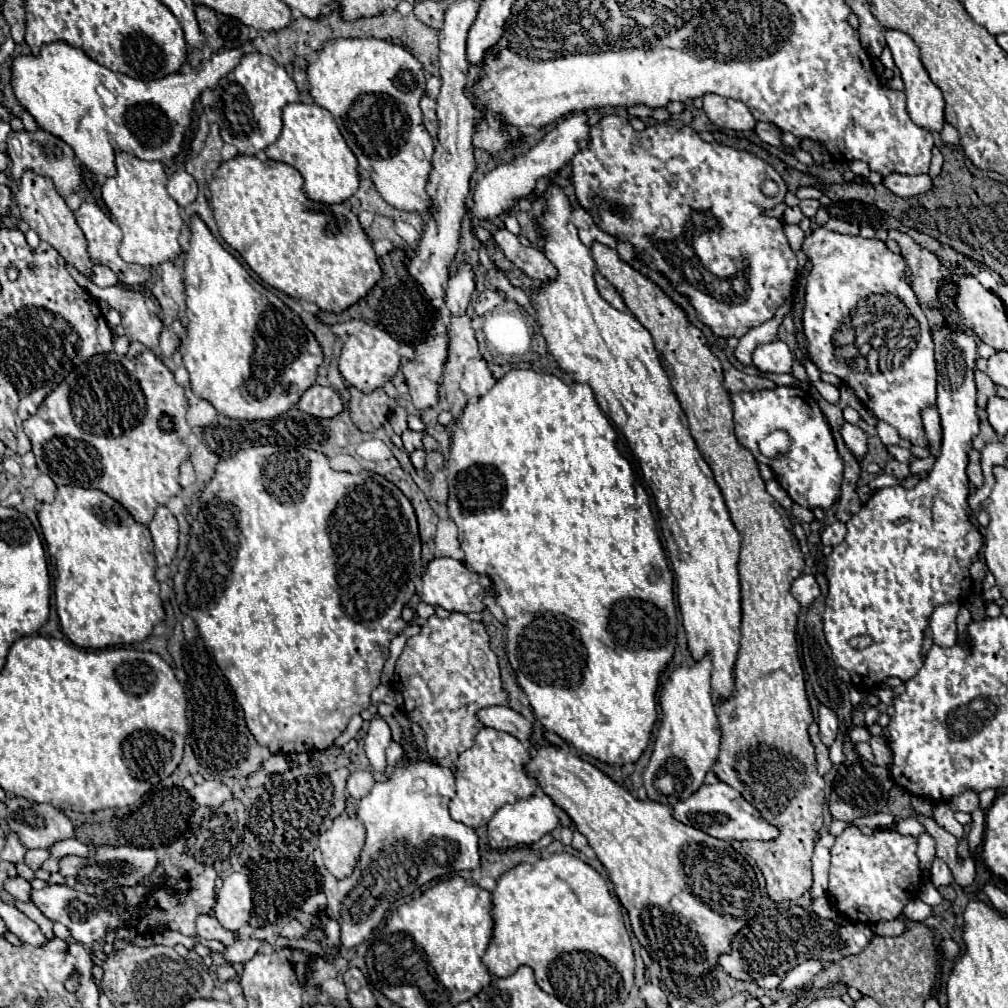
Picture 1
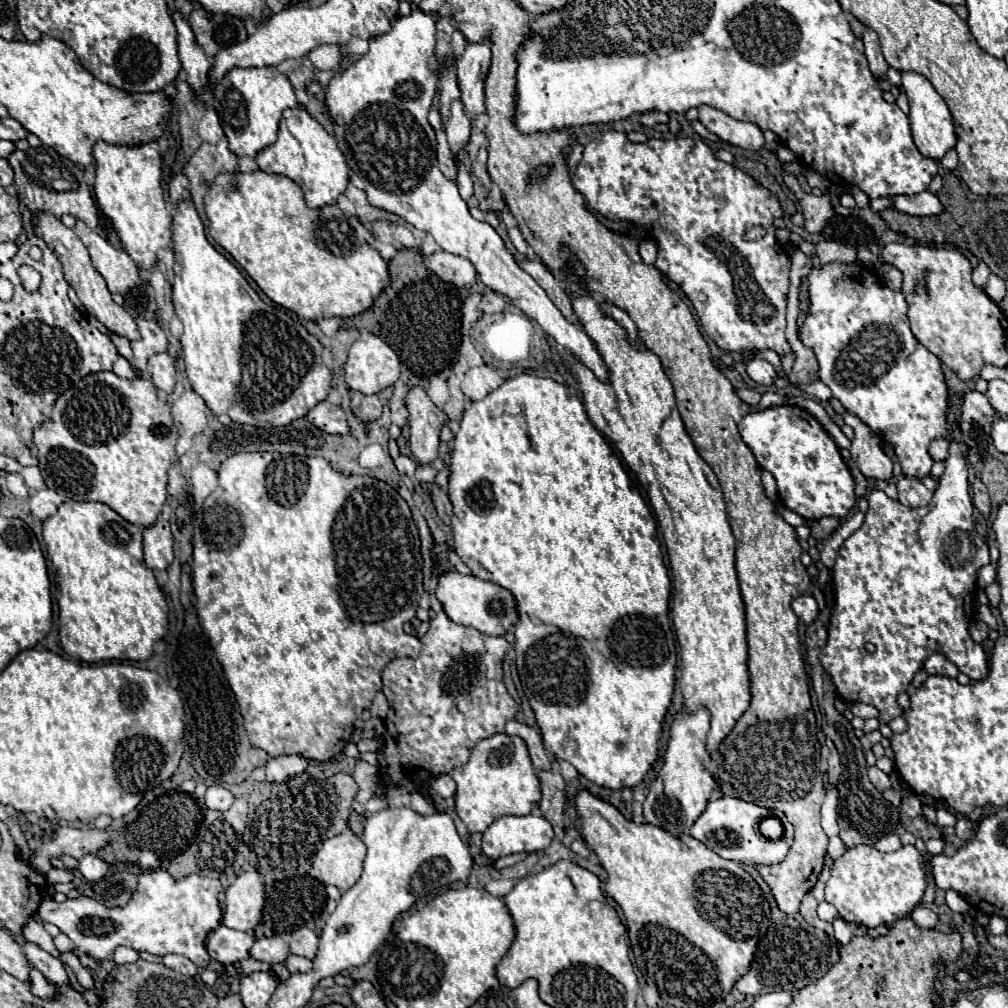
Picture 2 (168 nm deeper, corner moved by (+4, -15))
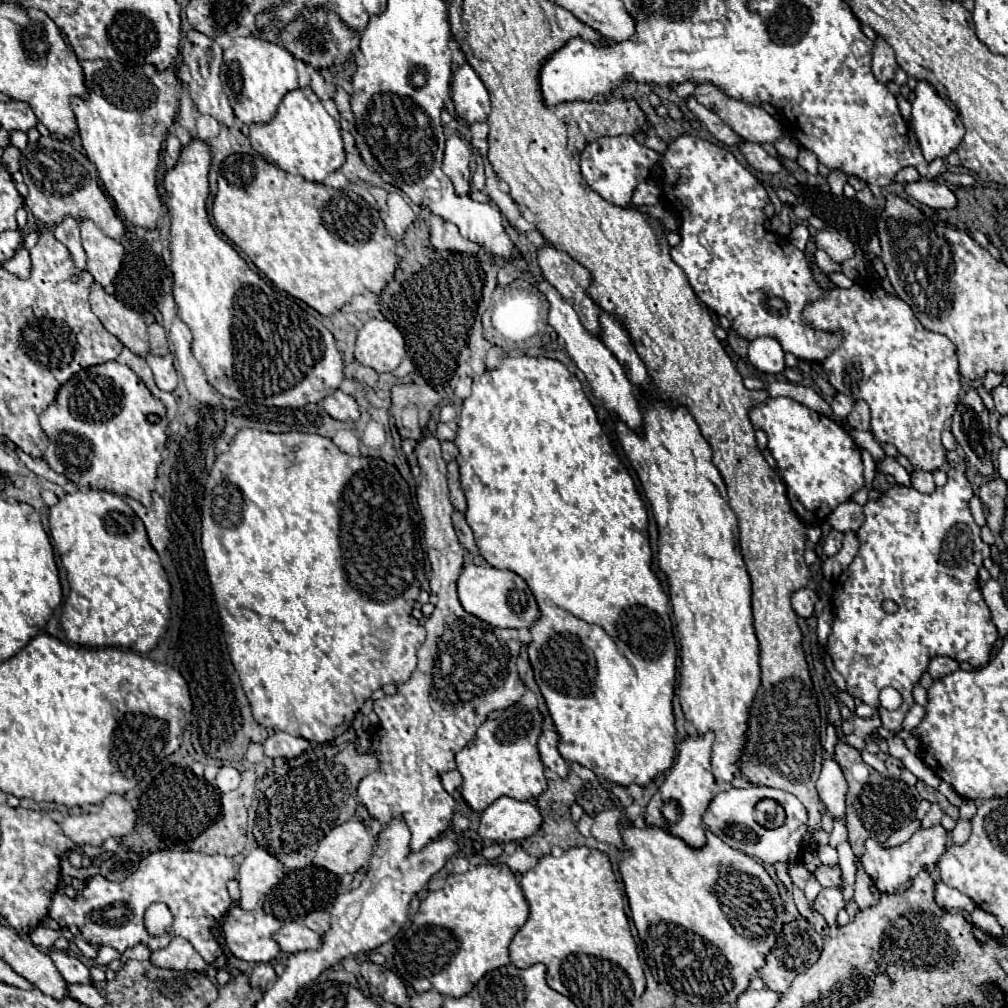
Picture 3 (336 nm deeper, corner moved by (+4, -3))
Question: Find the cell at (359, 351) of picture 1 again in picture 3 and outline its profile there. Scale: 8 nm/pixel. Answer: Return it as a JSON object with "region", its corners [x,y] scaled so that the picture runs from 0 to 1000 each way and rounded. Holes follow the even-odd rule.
{"region":[[[366,316],[354,332],[352,356],[374,370],[392,368],[402,350],[400,330],[384,316]]]}

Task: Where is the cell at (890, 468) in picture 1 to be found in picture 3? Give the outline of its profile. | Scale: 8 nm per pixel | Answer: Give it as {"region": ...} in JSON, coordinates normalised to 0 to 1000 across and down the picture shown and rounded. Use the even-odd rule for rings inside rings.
{"region":[[[906,467],[904,469],[904,479],[910,487],[914,489],[926,489],[928,487],[928,477],[926,477],[926,469],[920,467]]]}

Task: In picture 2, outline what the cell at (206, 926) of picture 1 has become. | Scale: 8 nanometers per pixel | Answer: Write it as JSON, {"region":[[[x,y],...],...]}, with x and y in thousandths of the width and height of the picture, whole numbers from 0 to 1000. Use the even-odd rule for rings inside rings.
{"region":[[[217,918],[215,922],[211,922],[205,930],[205,945],[209,951],[227,957],[239,951],[247,949],[247,939],[251,938],[251,930],[239,924],[231,924],[223,918]]]}

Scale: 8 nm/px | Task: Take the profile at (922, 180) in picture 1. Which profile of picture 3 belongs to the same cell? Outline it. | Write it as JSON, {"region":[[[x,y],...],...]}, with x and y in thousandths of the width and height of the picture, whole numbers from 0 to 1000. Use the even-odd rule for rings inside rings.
{"region":[[[930,178],[900,182],[898,189],[912,201],[918,201],[926,207],[945,207],[949,203],[947,191],[936,180],[930,180]]]}

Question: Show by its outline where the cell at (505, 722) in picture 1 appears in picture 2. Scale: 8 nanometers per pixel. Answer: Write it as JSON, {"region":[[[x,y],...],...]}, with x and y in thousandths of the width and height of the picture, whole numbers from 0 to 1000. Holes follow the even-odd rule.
{"region":[[[507,713],[507,715],[501,717],[499,727],[501,729],[513,729],[513,731],[517,731],[521,735],[521,739],[525,743],[525,751],[527,751],[527,755],[529,755],[529,759],[533,763],[547,763],[547,753],[545,753],[545,749],[543,749],[543,745],[539,741],[539,733],[529,721]]]}

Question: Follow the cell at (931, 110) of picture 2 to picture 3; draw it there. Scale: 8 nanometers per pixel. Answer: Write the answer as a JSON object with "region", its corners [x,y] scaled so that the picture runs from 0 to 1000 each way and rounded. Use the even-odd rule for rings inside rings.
{"region":[[[912,80],[910,90],[908,90],[906,112],[904,112],[904,128],[908,132],[908,138],[910,138],[910,142],[914,146],[916,156],[920,160],[938,158],[943,150],[947,150],[953,144],[955,134],[957,134],[957,126],[955,126],[951,114],[918,80]]]}

